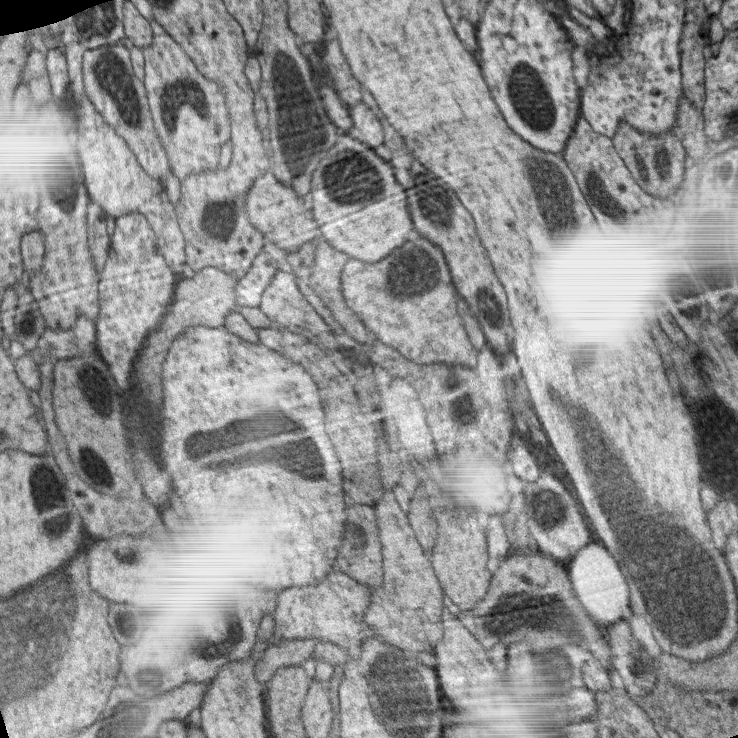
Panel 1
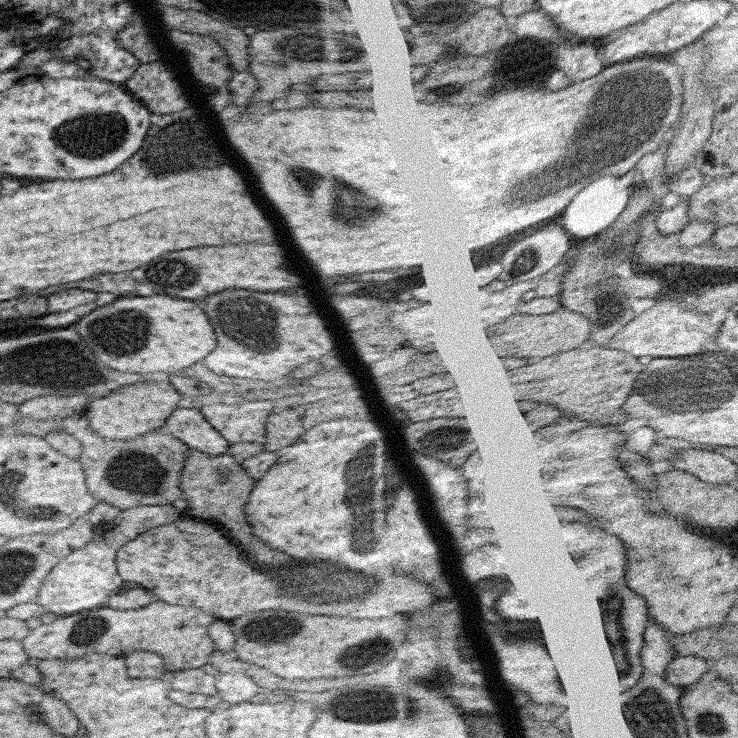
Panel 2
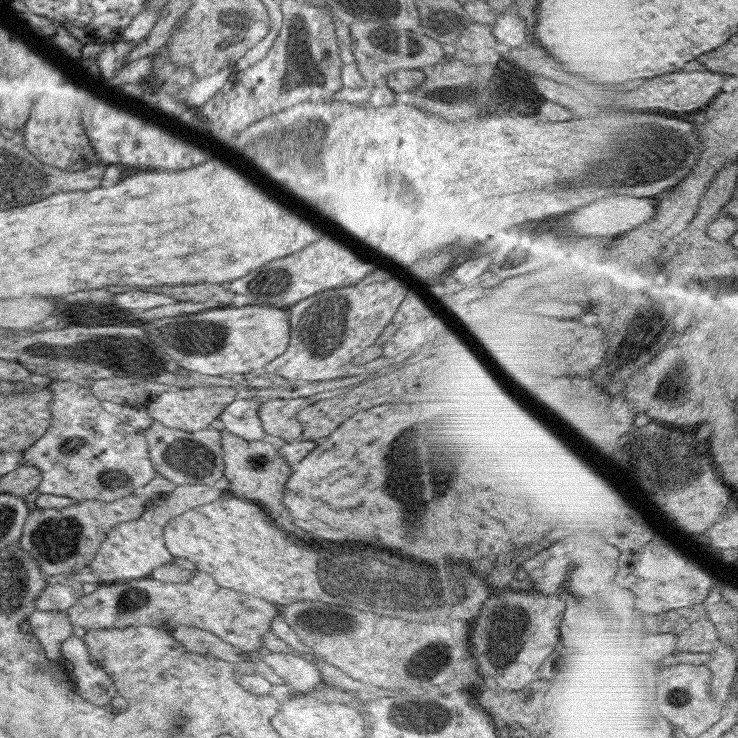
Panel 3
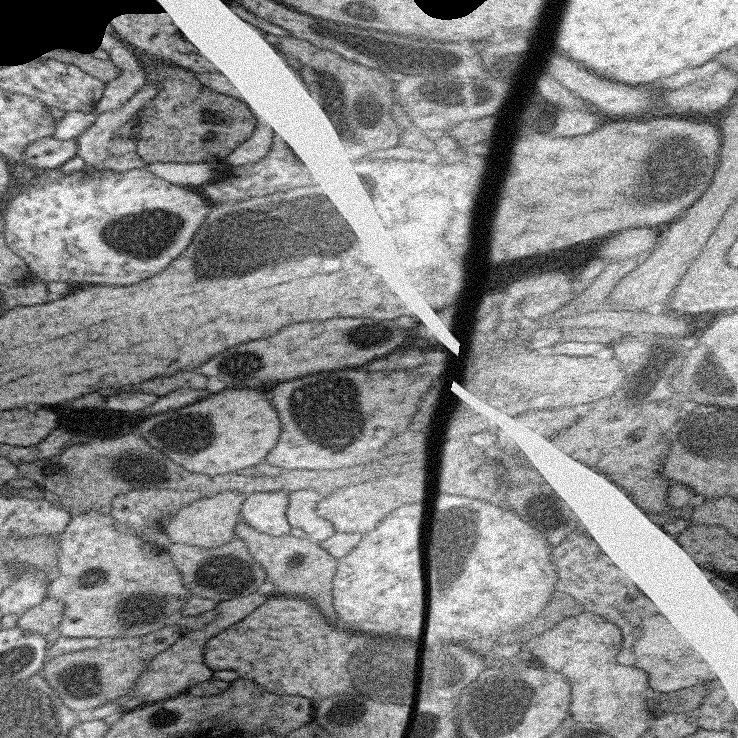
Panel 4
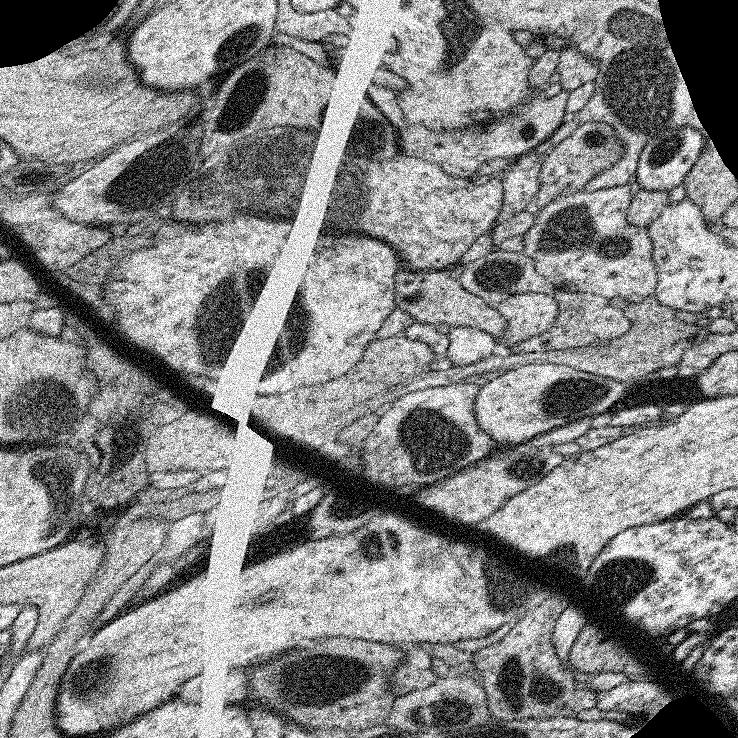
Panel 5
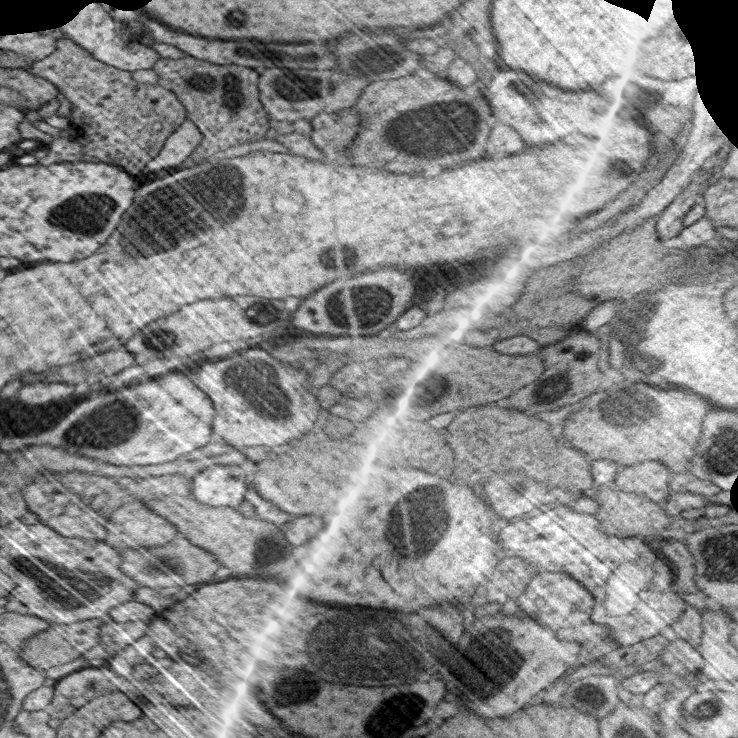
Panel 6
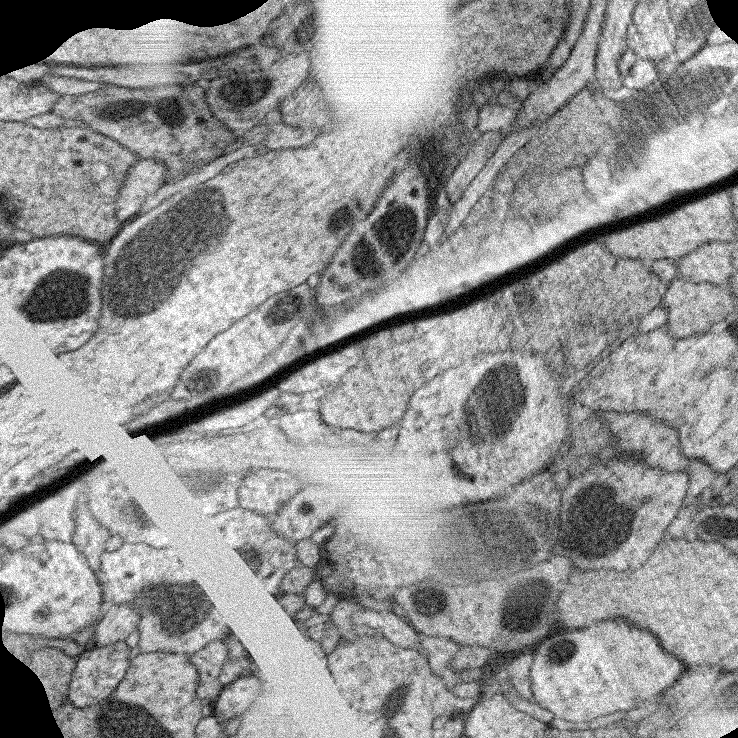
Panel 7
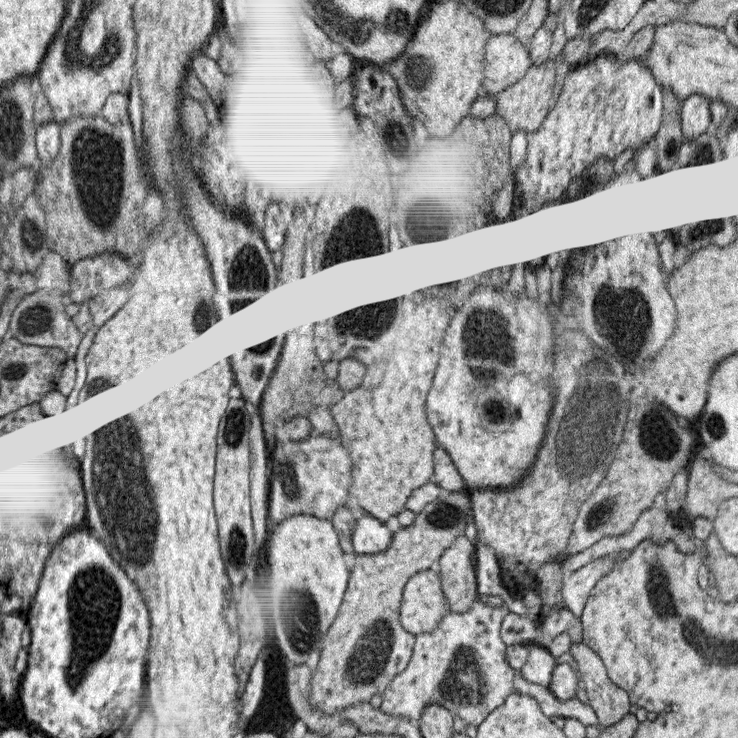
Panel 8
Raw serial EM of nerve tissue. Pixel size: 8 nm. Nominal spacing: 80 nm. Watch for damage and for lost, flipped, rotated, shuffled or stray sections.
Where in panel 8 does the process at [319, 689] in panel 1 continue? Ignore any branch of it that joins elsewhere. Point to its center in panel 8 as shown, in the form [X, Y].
[507, 61]

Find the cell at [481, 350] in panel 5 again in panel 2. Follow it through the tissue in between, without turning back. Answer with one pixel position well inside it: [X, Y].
[187, 425]

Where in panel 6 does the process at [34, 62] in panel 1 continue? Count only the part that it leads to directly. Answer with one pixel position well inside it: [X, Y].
[35, 724]

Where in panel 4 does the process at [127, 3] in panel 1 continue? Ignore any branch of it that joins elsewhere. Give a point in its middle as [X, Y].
[44, 616]

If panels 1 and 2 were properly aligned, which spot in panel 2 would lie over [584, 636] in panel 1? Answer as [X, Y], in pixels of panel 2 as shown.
[635, 228]

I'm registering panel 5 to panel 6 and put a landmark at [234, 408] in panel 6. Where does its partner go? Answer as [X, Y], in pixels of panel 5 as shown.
[462, 418]

